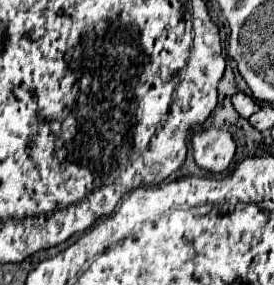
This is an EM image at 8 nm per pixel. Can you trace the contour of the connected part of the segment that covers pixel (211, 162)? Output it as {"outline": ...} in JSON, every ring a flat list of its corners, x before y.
{"outline":[[208,128,200,134,194,134,192,148,196,164,208,172,224,172,236,152,232,136,216,128]]}

